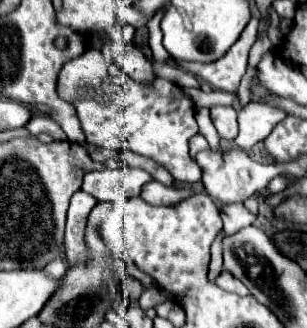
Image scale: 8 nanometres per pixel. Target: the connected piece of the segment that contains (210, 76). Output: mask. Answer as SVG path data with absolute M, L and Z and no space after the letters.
M252 17L250 23L246 25L246 29L242 31L240 39L230 47L230 51L216 59L214 63L186 63L186 61L176 61L178 67L182 67L184 71L198 75L200 79L204 79L206 83L212 85L212 89L220 89L220 91L230 91L236 93L240 79L246 73L246 65L248 65L248 51L254 45L258 35L258 19Z

